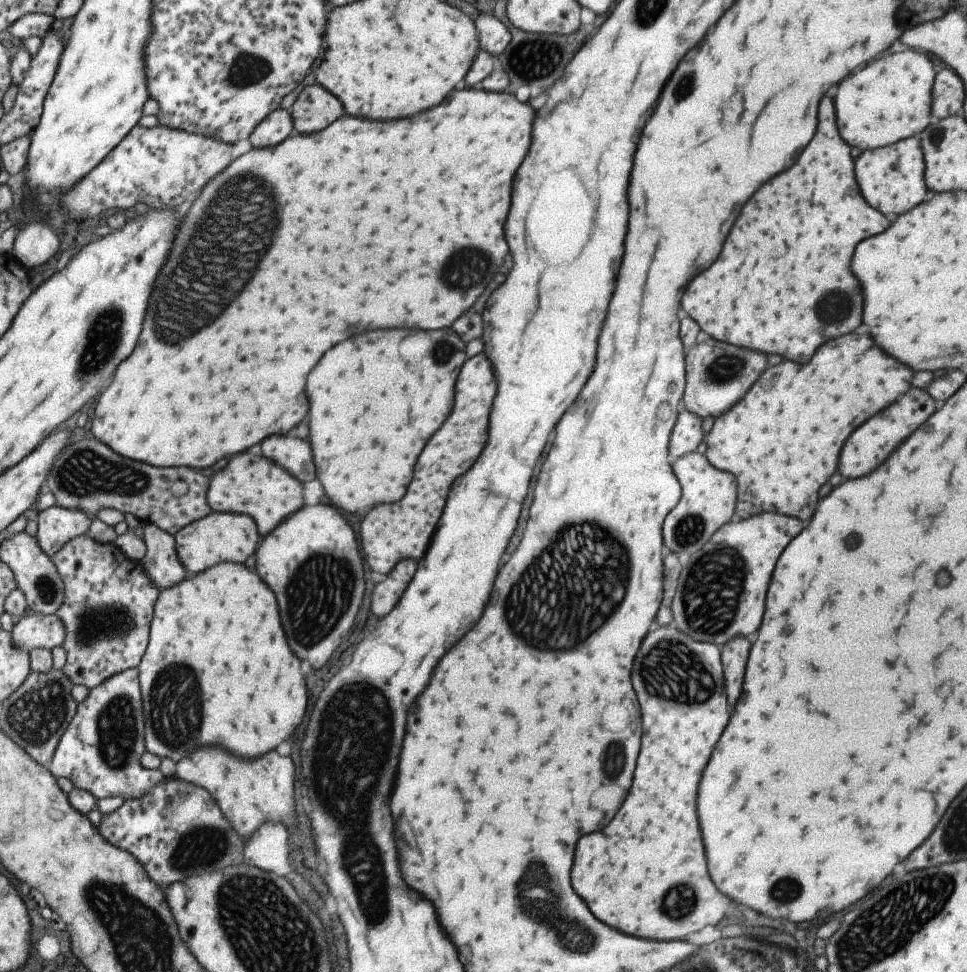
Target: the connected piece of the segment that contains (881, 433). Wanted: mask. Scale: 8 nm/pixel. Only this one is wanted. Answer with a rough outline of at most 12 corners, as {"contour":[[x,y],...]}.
{"contour":[[909,388],[849,434],[839,474],[857,478],[935,410]]}

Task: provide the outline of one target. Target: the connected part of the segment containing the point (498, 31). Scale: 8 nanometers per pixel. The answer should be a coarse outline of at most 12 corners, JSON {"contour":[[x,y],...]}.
{"contour":[[479,12],[474,22],[478,46],[500,57],[511,41],[509,30]]}

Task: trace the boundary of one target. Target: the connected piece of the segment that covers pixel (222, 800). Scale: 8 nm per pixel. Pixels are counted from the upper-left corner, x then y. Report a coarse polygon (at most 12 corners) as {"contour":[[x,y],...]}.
{"contour":[[199,748],[174,777],[209,794],[243,843],[295,828],[293,764]]}

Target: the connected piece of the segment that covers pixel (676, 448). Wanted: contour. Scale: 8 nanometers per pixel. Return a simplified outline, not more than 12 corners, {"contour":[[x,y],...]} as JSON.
{"contour":[[679,412],[669,458],[693,452],[704,437],[701,418]]}

